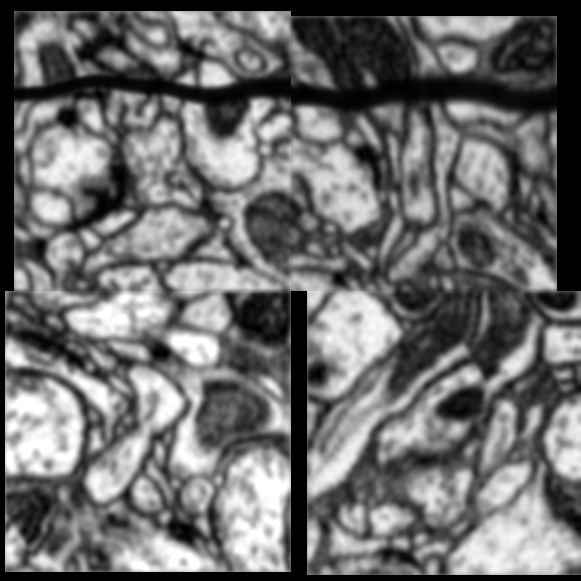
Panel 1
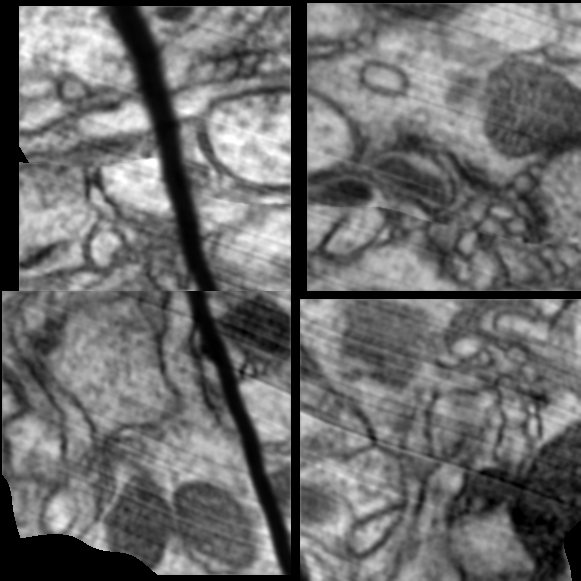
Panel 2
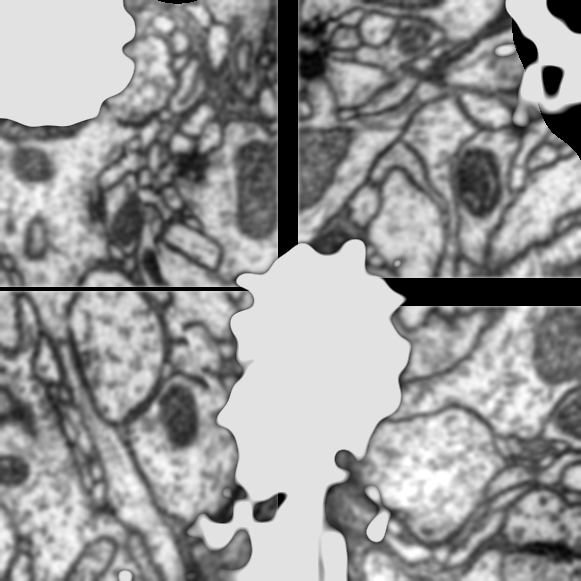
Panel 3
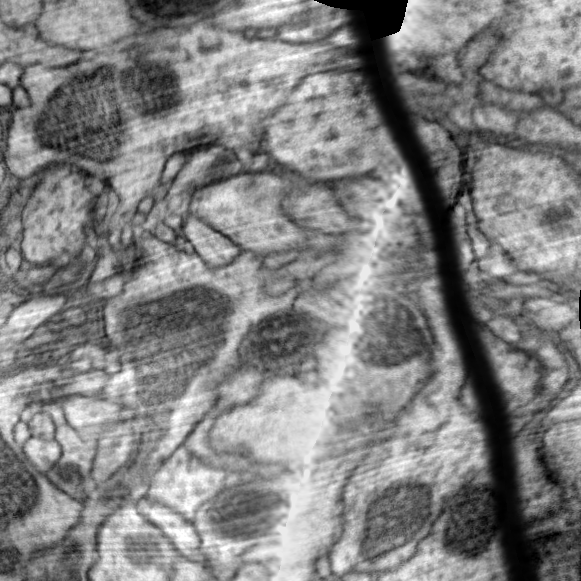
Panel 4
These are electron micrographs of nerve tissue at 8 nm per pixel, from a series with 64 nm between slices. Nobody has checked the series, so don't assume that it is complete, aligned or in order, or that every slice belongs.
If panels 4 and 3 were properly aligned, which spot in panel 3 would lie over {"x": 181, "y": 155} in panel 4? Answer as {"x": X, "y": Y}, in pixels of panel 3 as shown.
{"x": 101, "y": 187}

